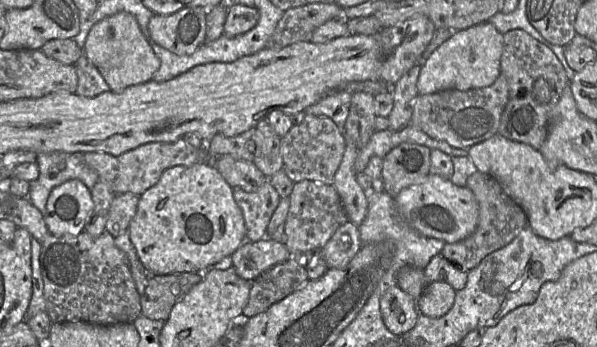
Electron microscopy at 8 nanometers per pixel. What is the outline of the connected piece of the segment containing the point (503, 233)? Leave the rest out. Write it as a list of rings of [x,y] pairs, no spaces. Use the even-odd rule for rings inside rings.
[[[477,170],[468,177],[466,186],[473,192],[479,205],[478,225],[469,237],[446,243],[440,254],[449,261],[459,262],[471,270],[487,255],[509,244],[522,229],[528,227],[528,220],[524,210],[503,191],[501,184],[491,175]]]

